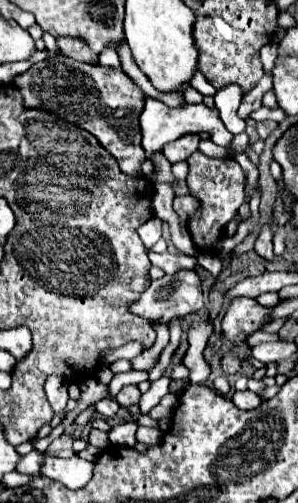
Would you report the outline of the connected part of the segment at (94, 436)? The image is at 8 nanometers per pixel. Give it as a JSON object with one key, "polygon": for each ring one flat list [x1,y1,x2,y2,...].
{"polygon":[[91,429,91,435,89,435,89,445,99,447,99,449,105,449,105,447,109,445,107,433,105,433,105,431,99,431,99,429]]}

